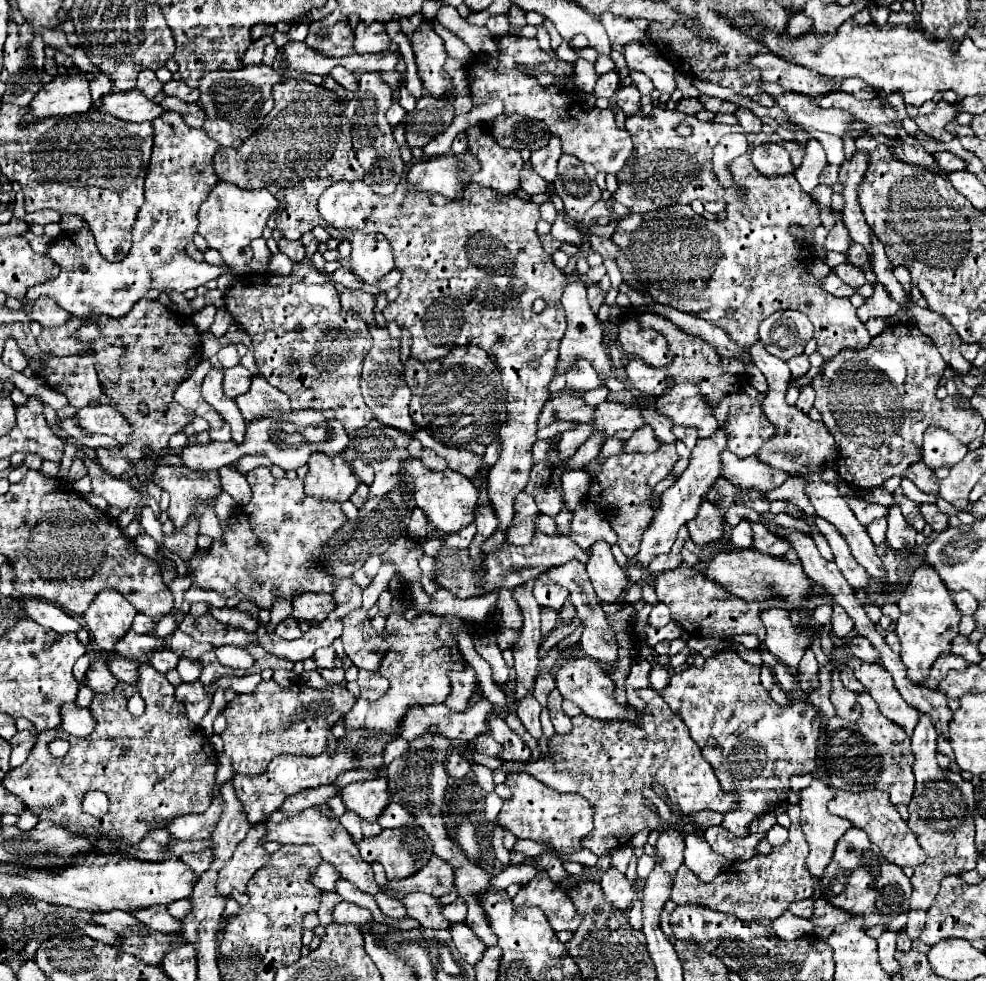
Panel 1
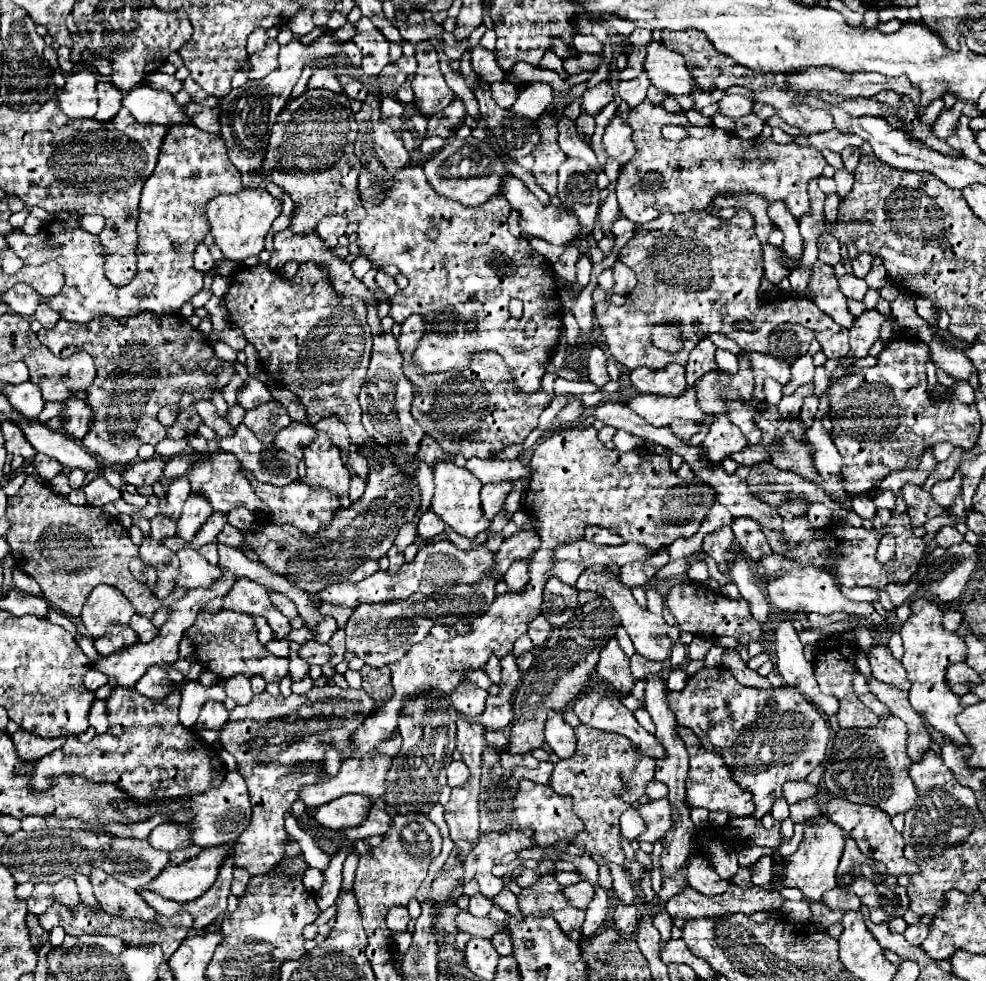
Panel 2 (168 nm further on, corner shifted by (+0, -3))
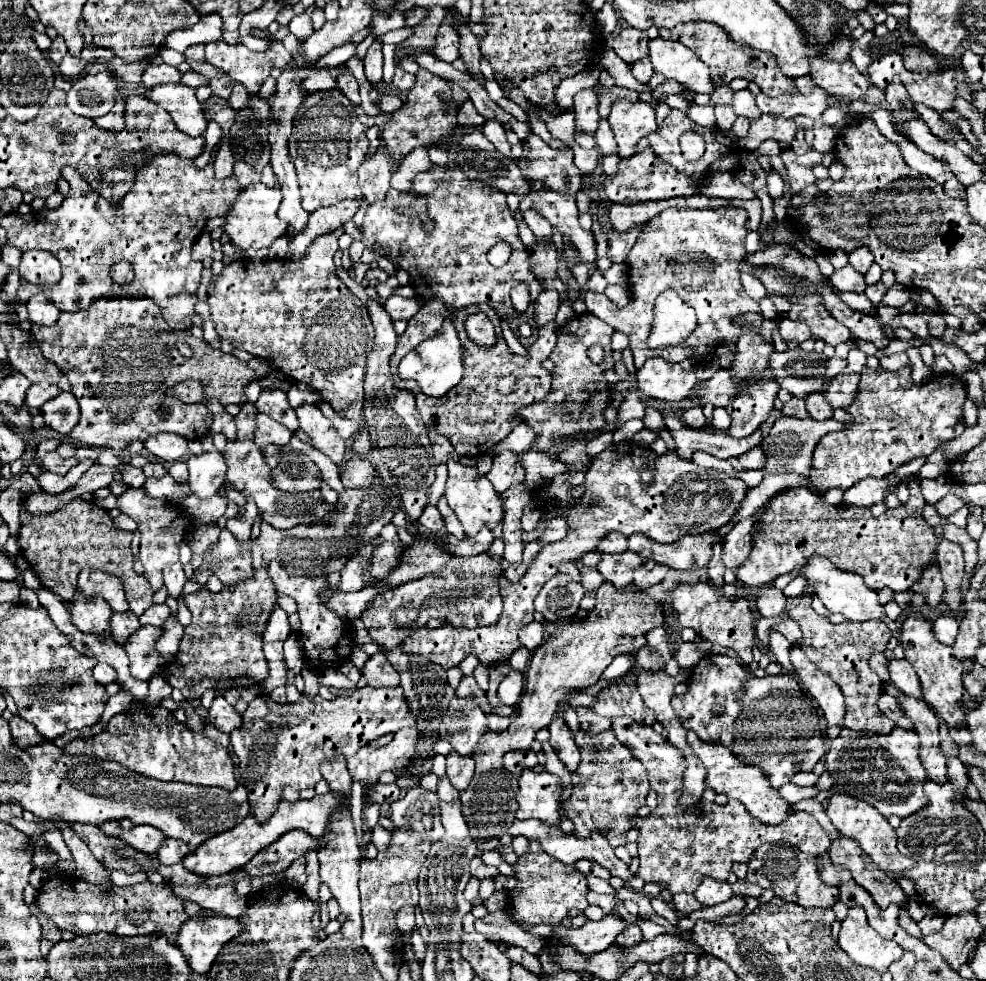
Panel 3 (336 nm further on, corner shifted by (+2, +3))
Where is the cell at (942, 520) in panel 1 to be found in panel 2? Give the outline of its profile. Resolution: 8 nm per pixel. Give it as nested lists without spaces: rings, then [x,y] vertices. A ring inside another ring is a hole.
[[[943,526],[943,528],[939,528],[939,532],[937,532],[937,536],[935,536],[935,542],[939,544],[939,546],[953,546],[953,544],[959,544],[963,540],[963,536],[957,532],[957,528],[953,528],[953,526]]]

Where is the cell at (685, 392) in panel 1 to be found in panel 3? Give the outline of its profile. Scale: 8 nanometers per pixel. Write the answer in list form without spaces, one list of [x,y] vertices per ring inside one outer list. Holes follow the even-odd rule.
[[[745,332],[737,342],[735,362],[731,366],[731,374],[735,378],[749,378],[759,370],[769,366],[769,354],[775,350],[773,342],[763,338],[757,332]]]

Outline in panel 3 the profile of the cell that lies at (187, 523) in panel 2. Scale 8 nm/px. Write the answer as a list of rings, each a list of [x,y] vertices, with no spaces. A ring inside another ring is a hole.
[[[217,450],[201,452],[187,460],[189,486],[197,498],[211,498],[225,484],[227,464],[223,454]]]

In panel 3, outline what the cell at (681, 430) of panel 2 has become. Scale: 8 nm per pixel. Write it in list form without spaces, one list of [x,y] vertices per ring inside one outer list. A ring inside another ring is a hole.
[[[691,408],[691,410],[683,412],[683,418],[685,418],[687,426],[695,428],[695,430],[701,430],[701,428],[709,426],[709,422],[707,422],[707,418],[705,418],[705,414],[703,414],[701,408]]]

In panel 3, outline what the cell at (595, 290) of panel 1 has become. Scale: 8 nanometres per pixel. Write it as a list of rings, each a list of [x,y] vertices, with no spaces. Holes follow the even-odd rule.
[[[593,270],[589,282],[587,282],[587,290],[593,290],[593,292],[603,292],[607,286],[607,280],[603,278],[603,274],[599,270]]]

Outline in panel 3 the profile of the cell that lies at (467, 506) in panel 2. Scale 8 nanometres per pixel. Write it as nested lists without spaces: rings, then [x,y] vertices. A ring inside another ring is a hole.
[[[449,458],[449,478],[447,478],[447,488],[445,488],[445,498],[449,502],[449,508],[457,514],[459,522],[463,524],[463,530],[467,536],[475,536],[481,526],[489,526],[491,530],[503,522],[503,502],[501,496],[495,492],[491,482],[485,476],[479,476],[477,468],[467,468]]]

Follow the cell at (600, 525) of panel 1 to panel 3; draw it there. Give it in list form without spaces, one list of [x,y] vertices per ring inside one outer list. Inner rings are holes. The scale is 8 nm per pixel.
[[[611,534],[611,538],[603,538],[599,544],[599,552],[607,554],[621,554],[627,550],[627,538],[623,534]]]

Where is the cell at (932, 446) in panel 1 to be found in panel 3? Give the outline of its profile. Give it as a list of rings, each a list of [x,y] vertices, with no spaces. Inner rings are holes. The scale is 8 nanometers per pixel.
[[[909,482],[909,494],[909,500],[901,508],[889,508],[881,516],[873,516],[869,514],[869,508],[835,508],[827,504],[823,496],[813,494],[809,488],[791,488],[779,492],[769,500],[767,512],[763,514],[765,520],[761,528],[769,528],[767,534],[757,540],[749,558],[735,570],[735,576],[746,586],[761,588],[765,584],[771,584],[779,574],[803,570],[809,562],[809,556],[825,556],[839,570],[863,576],[867,588],[875,592],[883,588],[905,592],[915,580],[921,578],[921,572],[935,562],[937,554],[937,536],[923,517],[926,502],[919,490],[919,482]]]

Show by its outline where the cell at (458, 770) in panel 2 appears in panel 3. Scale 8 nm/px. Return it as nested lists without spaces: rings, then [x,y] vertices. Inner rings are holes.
[[[457,752],[447,754],[447,776],[457,790],[465,790],[473,778],[475,762],[469,756],[459,756]]]

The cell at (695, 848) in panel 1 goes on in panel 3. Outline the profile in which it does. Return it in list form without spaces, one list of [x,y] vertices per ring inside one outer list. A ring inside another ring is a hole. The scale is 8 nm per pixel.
[[[703,878],[701,886],[695,890],[695,898],[703,906],[715,906],[733,896],[729,882],[713,882],[713,878]]]

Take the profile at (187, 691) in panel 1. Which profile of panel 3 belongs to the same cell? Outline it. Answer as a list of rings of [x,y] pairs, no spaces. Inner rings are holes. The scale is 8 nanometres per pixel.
[[[217,696],[213,700],[213,706],[209,710],[209,718],[225,734],[231,734],[235,728],[241,728],[241,724],[243,724],[241,714],[223,696]]]

